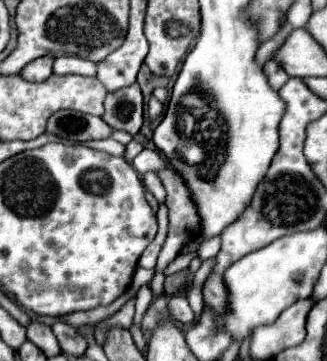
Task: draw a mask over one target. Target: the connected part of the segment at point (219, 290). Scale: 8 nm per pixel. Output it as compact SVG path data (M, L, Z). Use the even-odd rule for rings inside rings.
M210 274L204 284L204 302L208 302L216 312L228 312L228 288L224 280L216 274Z

